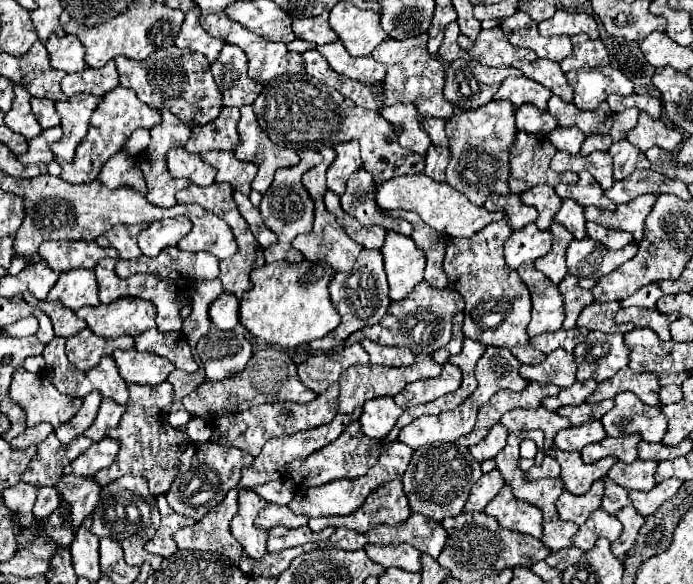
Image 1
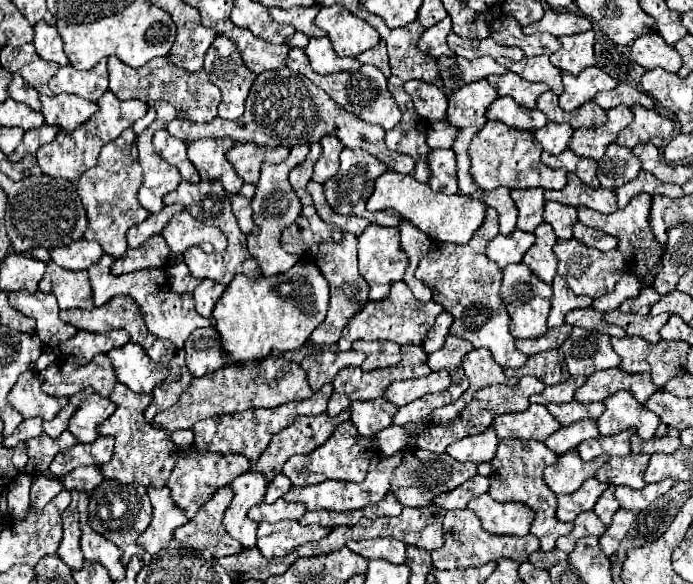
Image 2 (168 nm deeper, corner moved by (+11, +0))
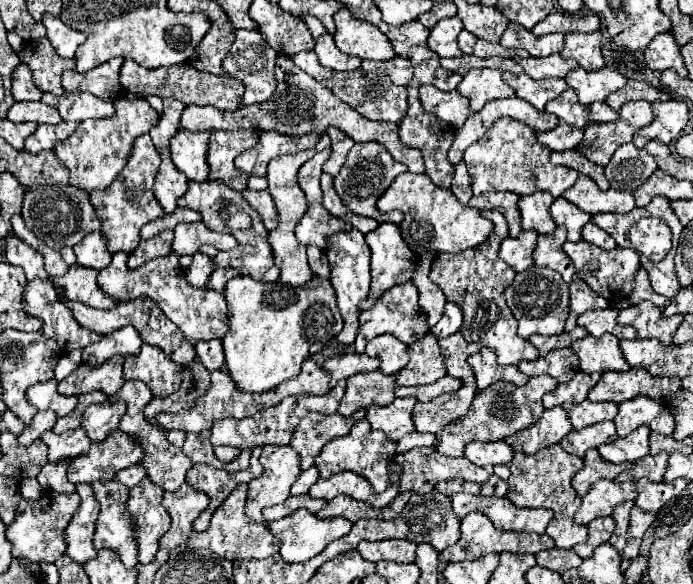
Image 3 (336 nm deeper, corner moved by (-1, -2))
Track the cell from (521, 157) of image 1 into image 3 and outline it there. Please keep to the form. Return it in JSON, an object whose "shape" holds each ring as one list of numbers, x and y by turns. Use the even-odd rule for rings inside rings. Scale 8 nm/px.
{"shape":[[498,119,482,139,464,151,464,163,472,177,474,195,486,191,512,191,516,195,532,195,536,191,550,191,560,197,578,179,578,171,570,167,556,167,548,159,548,149,536,141,536,133,514,119]]}

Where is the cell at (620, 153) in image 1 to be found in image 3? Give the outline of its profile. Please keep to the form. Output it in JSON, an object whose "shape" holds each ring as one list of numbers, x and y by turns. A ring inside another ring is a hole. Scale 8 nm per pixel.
{"shape":[[632,143,622,145,604,167,606,179,610,181,610,187,616,191,638,189,656,169,658,165,652,159,652,155,648,155,646,149,634,147]]}

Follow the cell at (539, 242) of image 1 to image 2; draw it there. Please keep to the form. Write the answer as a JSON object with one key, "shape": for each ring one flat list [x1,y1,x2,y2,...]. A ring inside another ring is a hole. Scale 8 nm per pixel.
{"shape":[[514,229,510,235,496,235,486,245,486,257,496,261,498,267,504,269,510,263,520,263,524,253,534,245,534,241,534,233]]}

